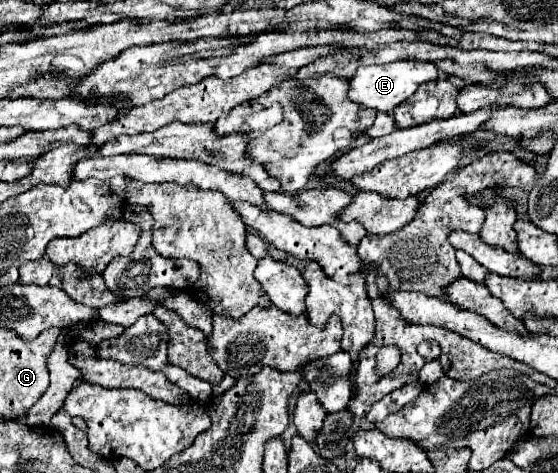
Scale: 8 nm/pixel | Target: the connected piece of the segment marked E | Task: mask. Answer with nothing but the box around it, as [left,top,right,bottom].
[350,59,440,113]

